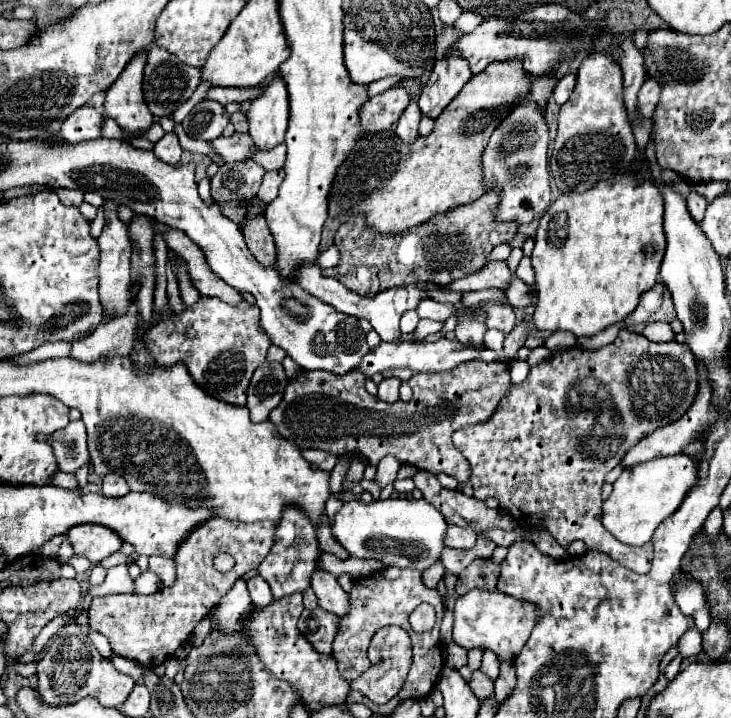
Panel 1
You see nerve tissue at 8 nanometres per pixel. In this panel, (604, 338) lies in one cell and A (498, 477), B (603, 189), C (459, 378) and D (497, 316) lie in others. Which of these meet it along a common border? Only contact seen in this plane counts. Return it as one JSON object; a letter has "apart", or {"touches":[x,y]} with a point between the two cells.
{"A":{"touches":[603,345]},"B":{"touches":[601,330]},"C":"apart","D":"apart"}

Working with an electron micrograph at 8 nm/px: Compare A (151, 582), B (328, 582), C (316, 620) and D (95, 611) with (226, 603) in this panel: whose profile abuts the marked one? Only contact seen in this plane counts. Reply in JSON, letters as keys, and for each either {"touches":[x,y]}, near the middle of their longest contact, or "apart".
{"A":"apart","B":"apart","C":"apart","D":{"touches":[224,595]}}

